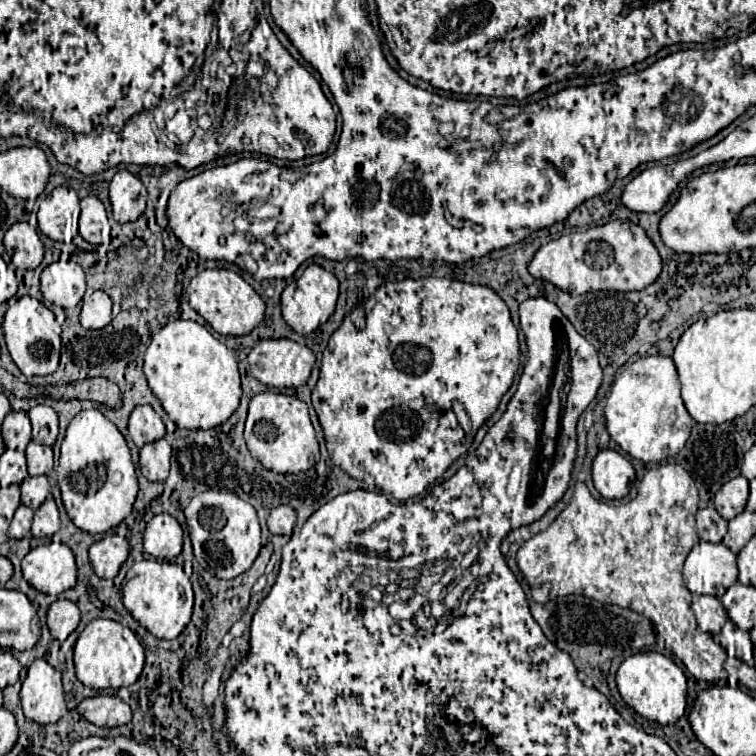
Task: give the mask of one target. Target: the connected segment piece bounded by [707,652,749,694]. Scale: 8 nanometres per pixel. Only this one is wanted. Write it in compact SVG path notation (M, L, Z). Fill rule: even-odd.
M726 652L726 660L724 660L724 672L726 672L726 680L718 680L718 682L707 682L708 688L712 685L730 686L731 688L744 690L744 692L748 692L749 694L748 688L740 684L738 680L738 672L742 663L746 662L744 662L744 660L740 660L740 658L730 658L730 656L728 656L728 652Z

